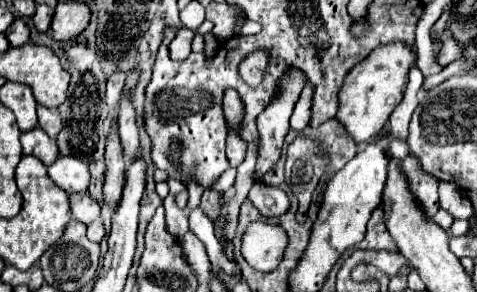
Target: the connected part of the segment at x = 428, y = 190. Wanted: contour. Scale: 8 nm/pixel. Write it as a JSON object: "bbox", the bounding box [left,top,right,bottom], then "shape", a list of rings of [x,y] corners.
{"bbox":[400,156,438,220],"shape":[[[410,156],[400,164],[400,168],[408,180],[408,188],[412,188],[412,196],[416,196],[416,202],[424,208],[424,216],[432,220],[438,212],[438,180],[418,170],[418,160]]]}

